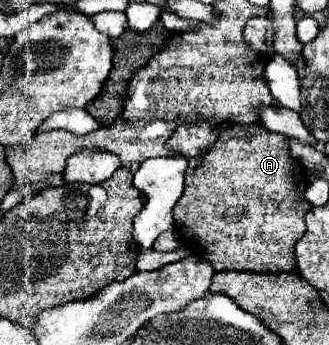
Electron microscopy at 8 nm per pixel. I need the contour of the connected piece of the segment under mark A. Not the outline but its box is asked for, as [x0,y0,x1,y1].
[174,124,312,272]

